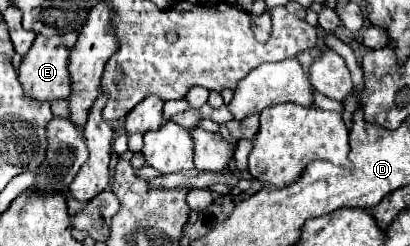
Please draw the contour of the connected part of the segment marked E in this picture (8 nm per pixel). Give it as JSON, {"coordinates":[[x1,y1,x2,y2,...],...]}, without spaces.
{"coordinates":[[37,36,17,72,25,92,35,100,55,100,55,98,67,98,71,94,69,48,63,44,61,36,51,36,51,38]]}

